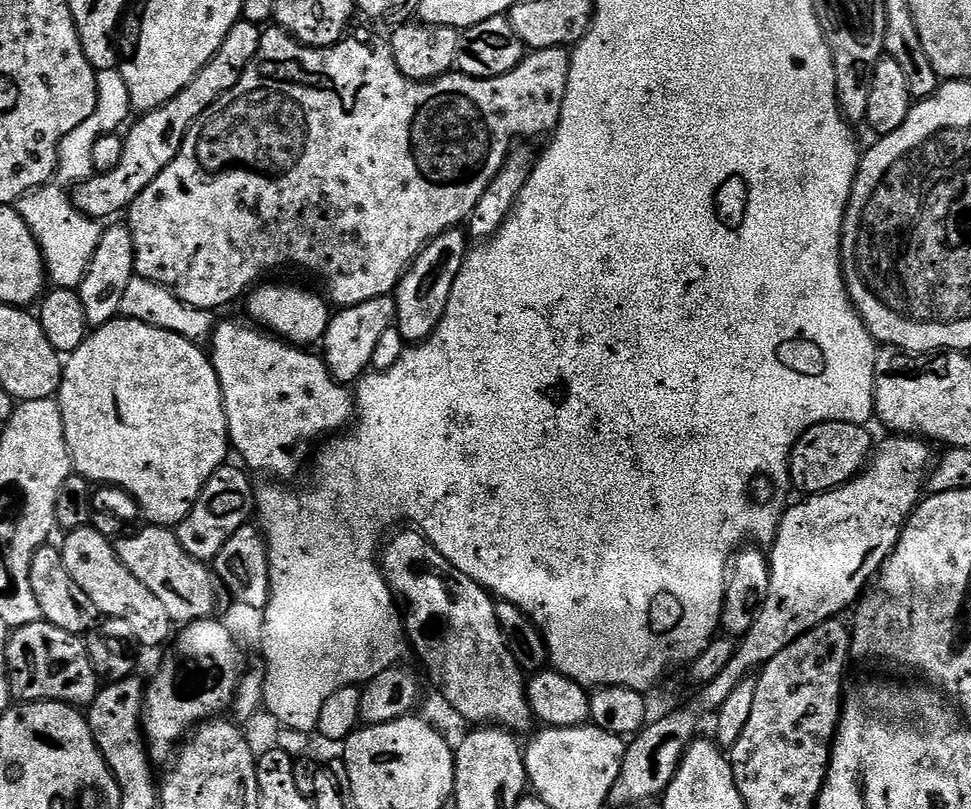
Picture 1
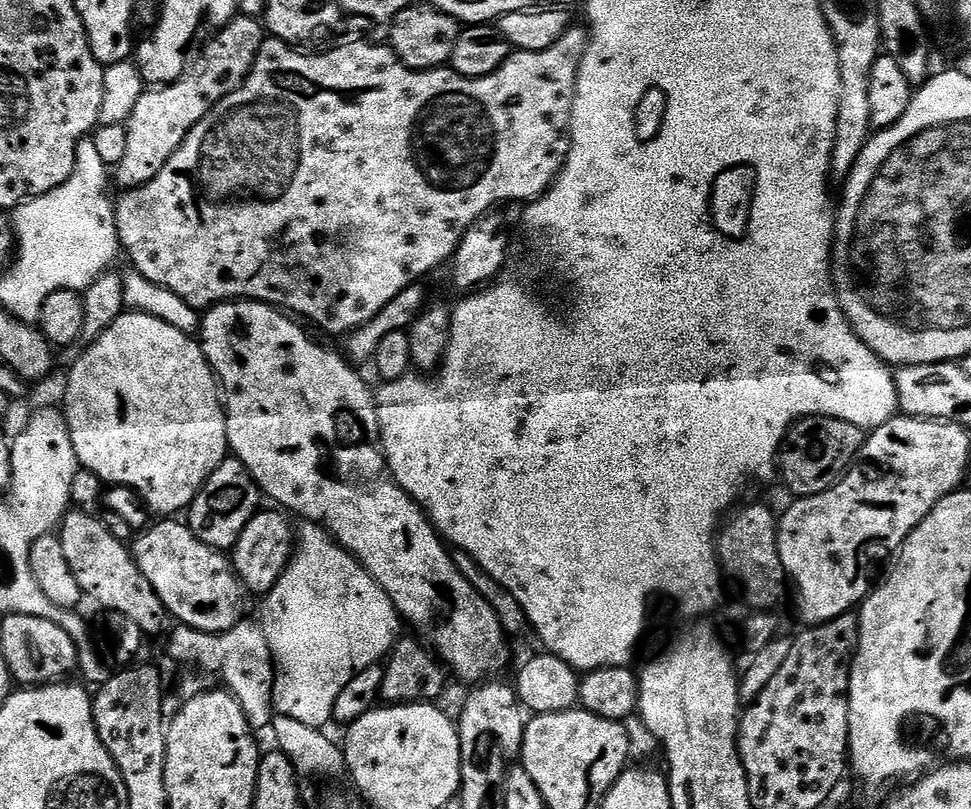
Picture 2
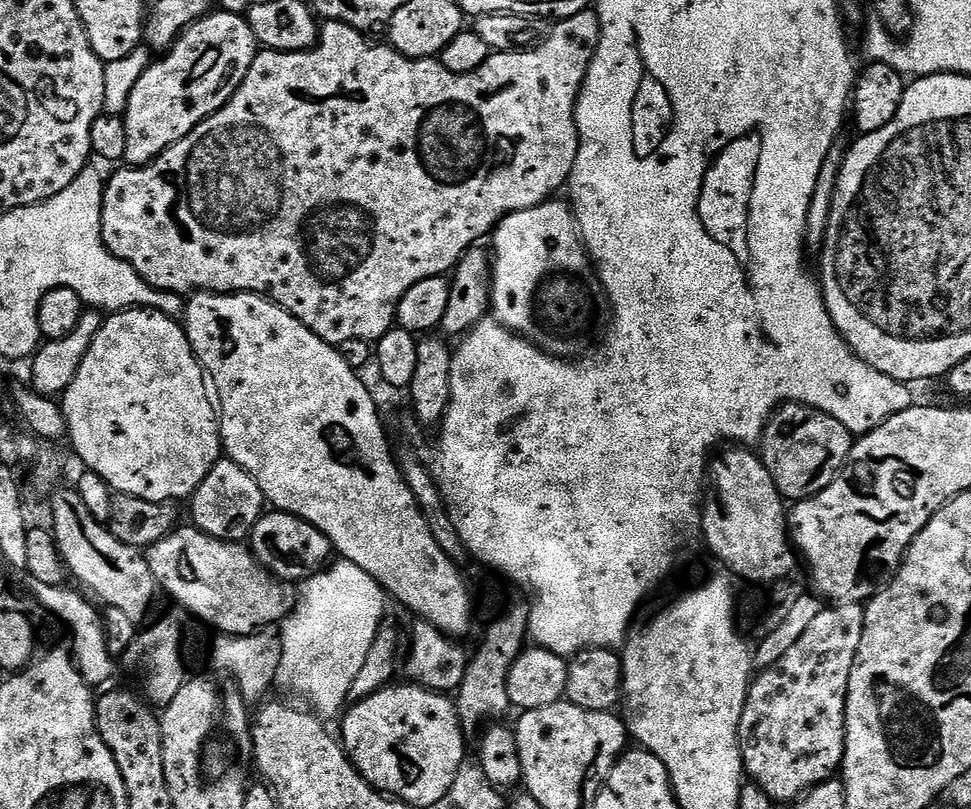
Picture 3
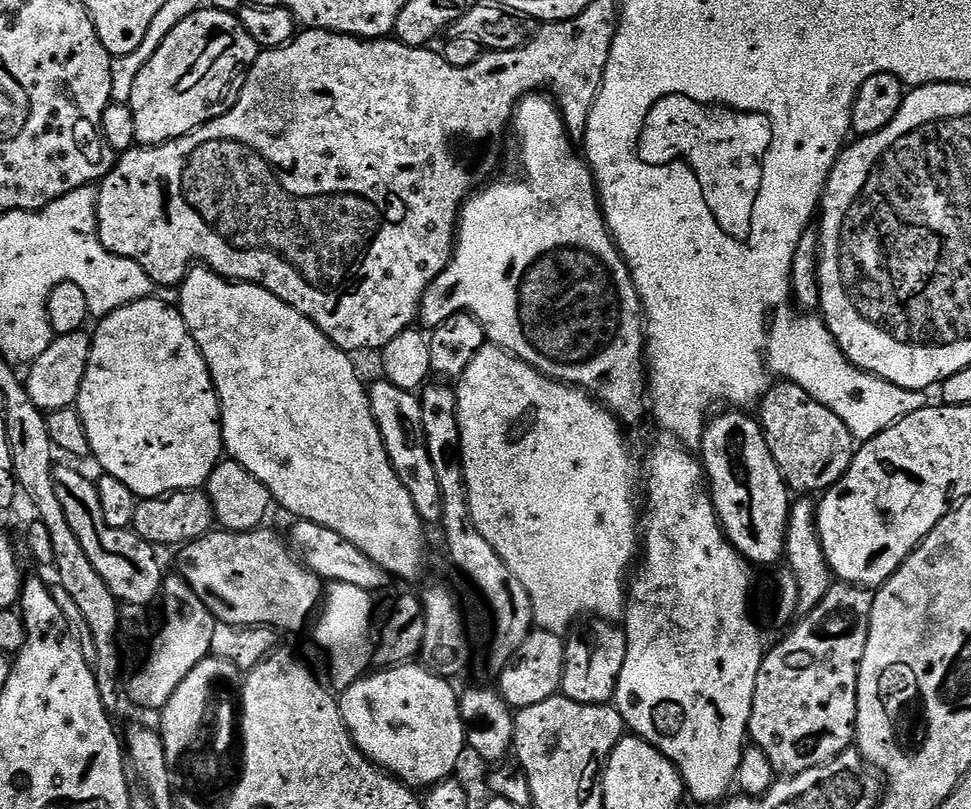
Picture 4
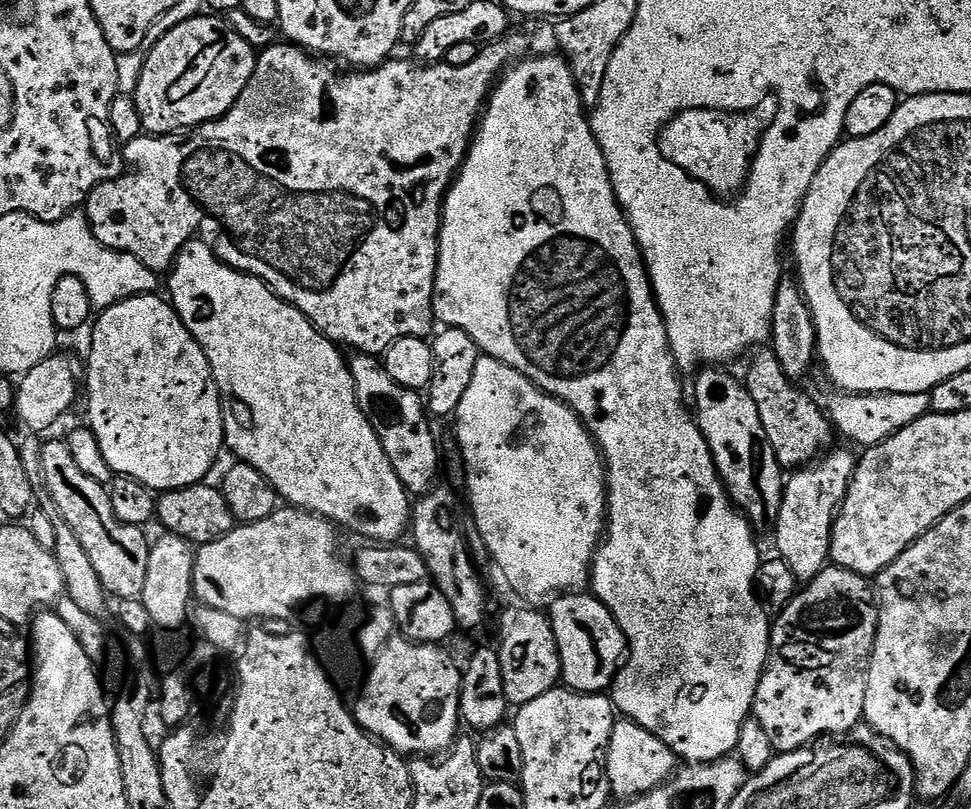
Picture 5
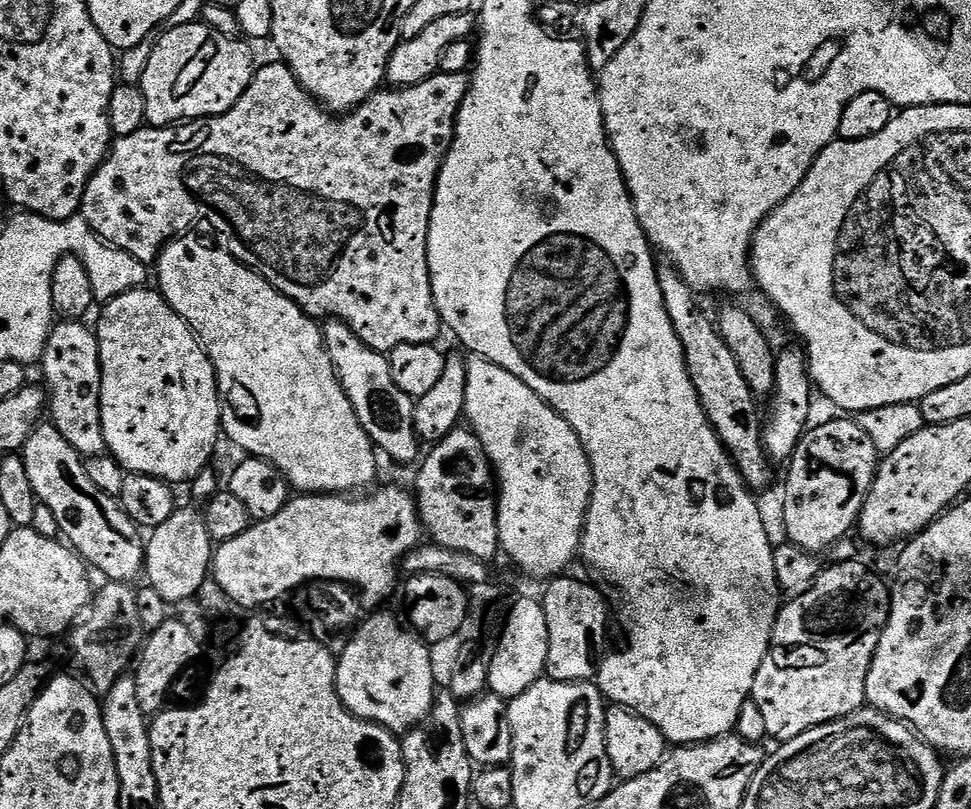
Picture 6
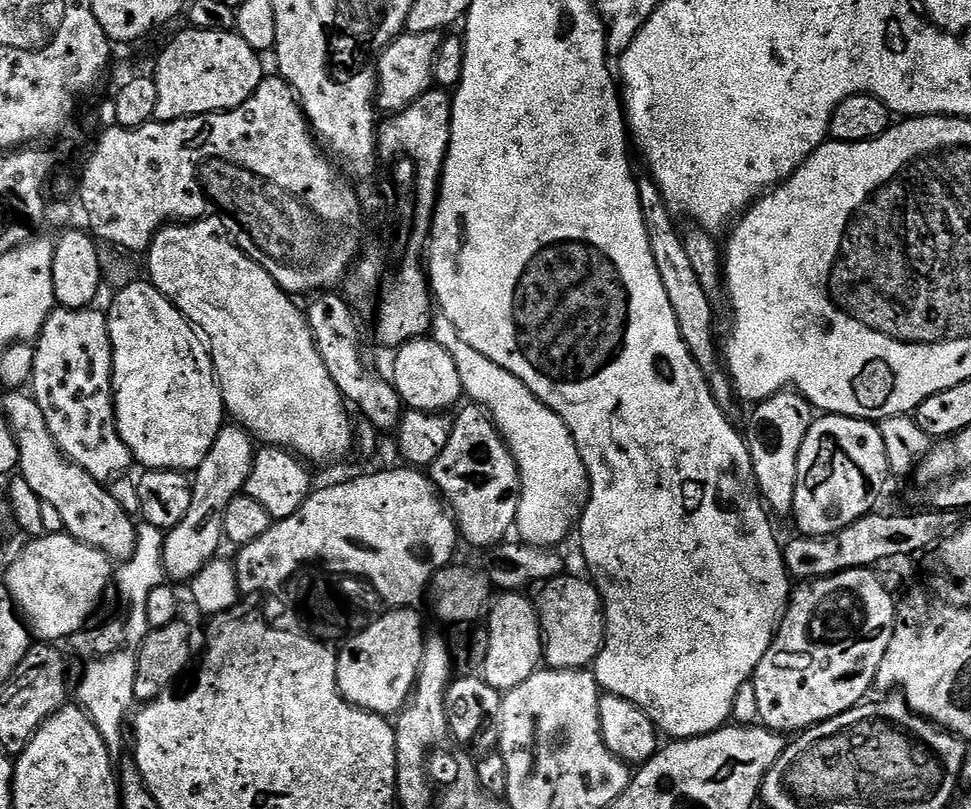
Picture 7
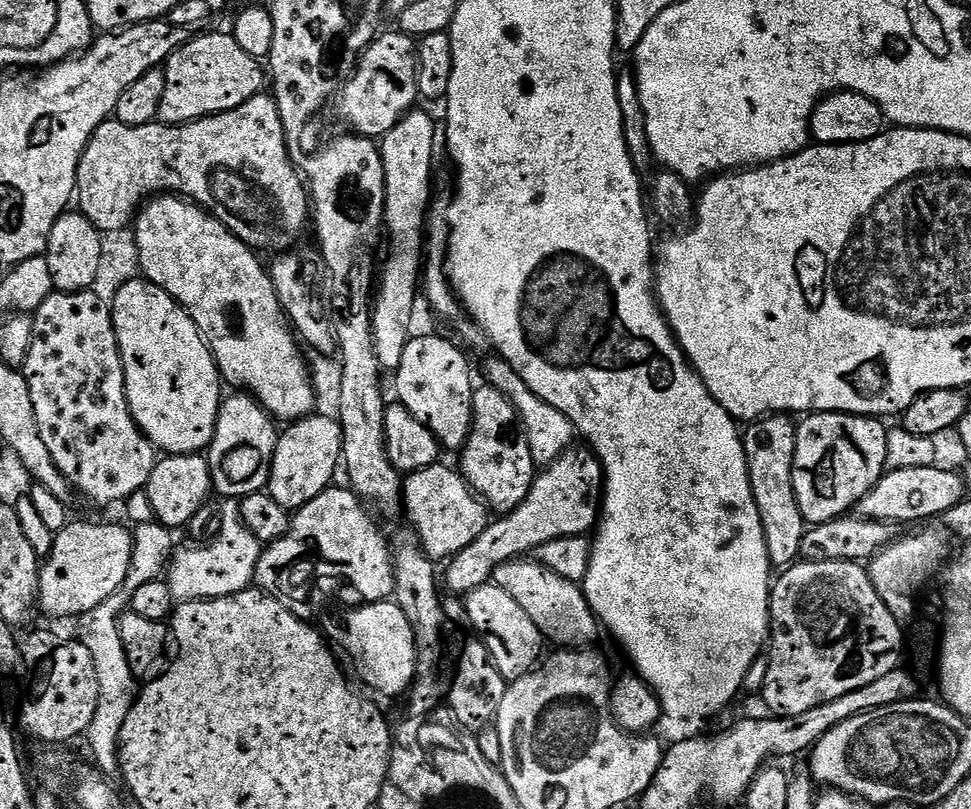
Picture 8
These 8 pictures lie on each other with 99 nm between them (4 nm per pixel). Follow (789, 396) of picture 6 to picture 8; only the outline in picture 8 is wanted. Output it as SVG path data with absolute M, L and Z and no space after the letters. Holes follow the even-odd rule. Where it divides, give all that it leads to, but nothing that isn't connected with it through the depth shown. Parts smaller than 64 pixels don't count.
M783 413L769 414L753 421L742 434L751 490L758 504L759 517L762 518L767 552L772 564L778 568L789 567L799 559L801 540L806 531L793 488L793 458L798 426L791 420L789 415Z

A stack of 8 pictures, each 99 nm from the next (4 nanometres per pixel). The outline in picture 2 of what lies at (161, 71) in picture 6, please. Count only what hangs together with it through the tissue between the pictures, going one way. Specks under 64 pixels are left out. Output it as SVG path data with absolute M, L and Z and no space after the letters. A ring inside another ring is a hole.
M237 15L207 41L209 44L201 50L200 57L197 60L195 57L173 84L146 90L142 98L138 98L126 121L126 154L122 157L122 162L115 165L115 183L117 180L121 189L127 190L140 188L153 180L158 170L170 162L178 146L182 146L192 127L202 122L202 118L206 118L206 114L210 114L210 110L222 102L222 98L242 86L265 39L266 29L257 17Z

